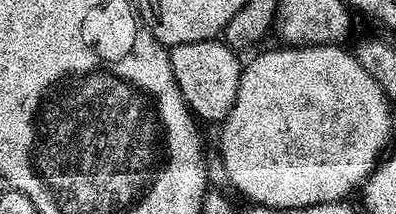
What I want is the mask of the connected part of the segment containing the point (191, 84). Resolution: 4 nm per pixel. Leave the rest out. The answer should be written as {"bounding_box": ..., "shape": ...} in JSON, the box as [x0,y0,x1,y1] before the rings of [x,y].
{"bounding_box":[168,38,242,123],"shape":[[[211,38],[194,44],[180,44],[171,47],[168,55],[174,80],[182,92],[188,109],[201,123],[223,123],[238,96],[238,84],[242,69],[242,58],[223,41]]]}

